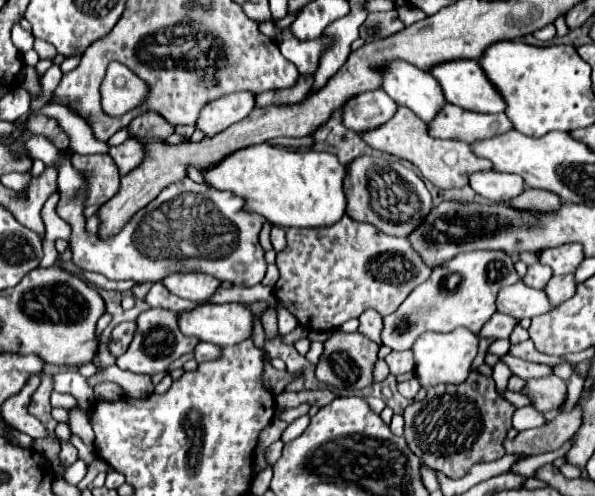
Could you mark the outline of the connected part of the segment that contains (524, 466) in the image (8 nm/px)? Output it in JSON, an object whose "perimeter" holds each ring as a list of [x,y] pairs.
{"perimeter":[[[567,441],[561,449],[557,449],[557,451],[553,451],[553,453],[545,453],[545,455],[537,455],[537,457],[525,457],[525,459],[517,461],[509,471],[517,471],[519,475],[531,477],[539,467],[543,467],[543,465],[547,465],[547,463],[553,463],[557,457],[563,457],[563,453],[565,453],[565,449],[569,447],[569,443],[571,443],[571,441]]]}

